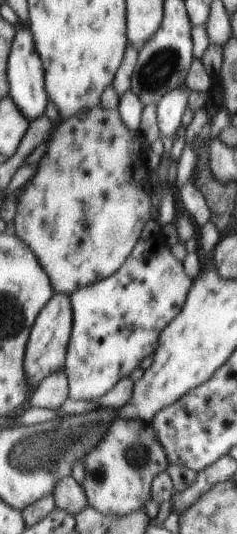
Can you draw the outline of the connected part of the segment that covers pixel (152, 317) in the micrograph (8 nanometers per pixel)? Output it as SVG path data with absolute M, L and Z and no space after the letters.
M150 236L135 244L125 263L113 275L73 292L70 295L73 327L63 369L68 379L68 399L97 401L117 382L129 378L145 357L156 352L162 329L179 315L191 286L192 279L185 273L182 261L173 256L160 236Z

